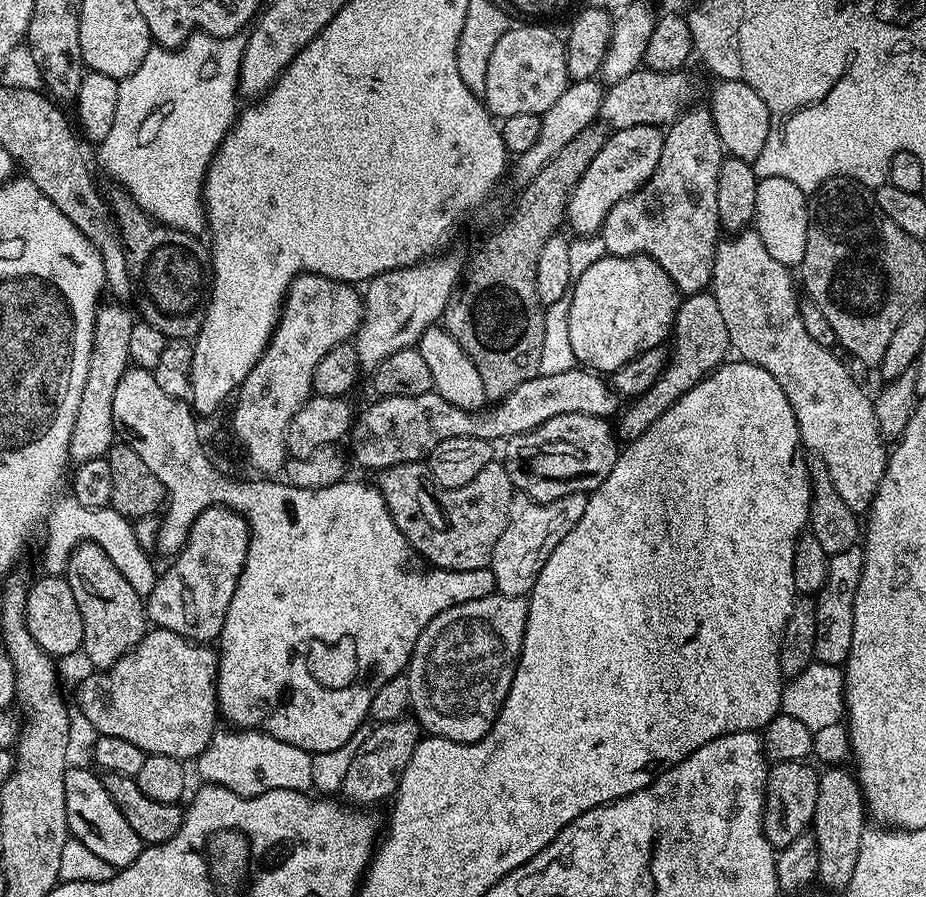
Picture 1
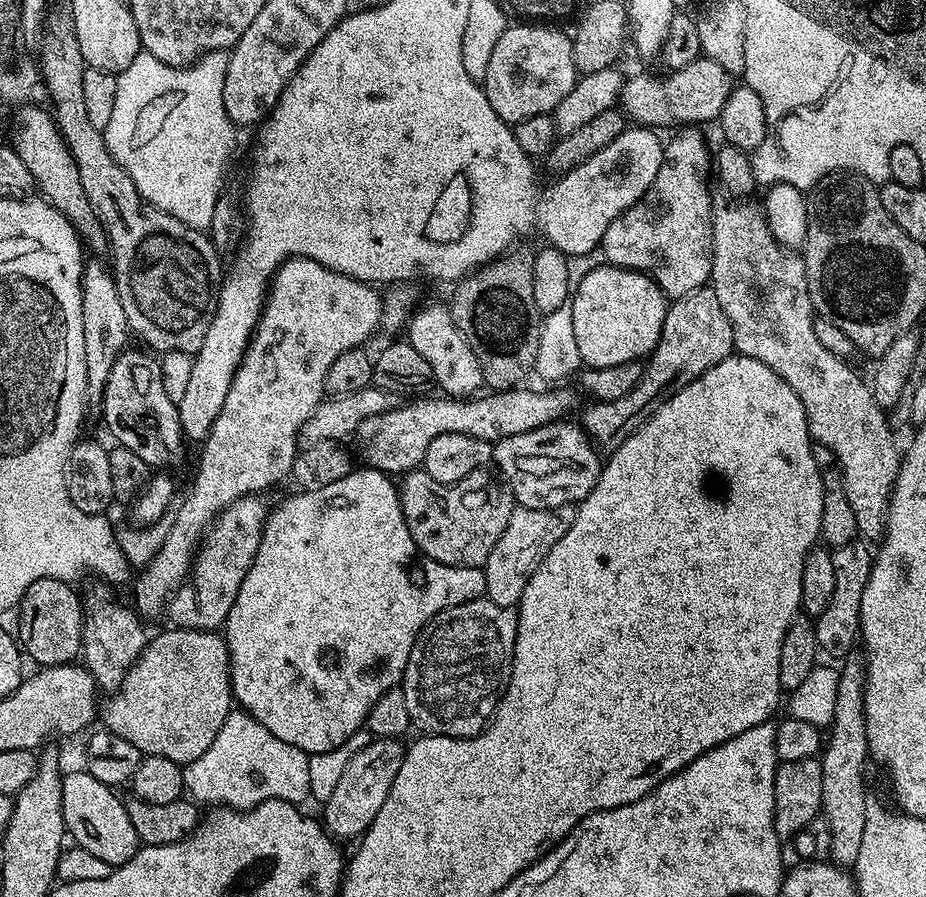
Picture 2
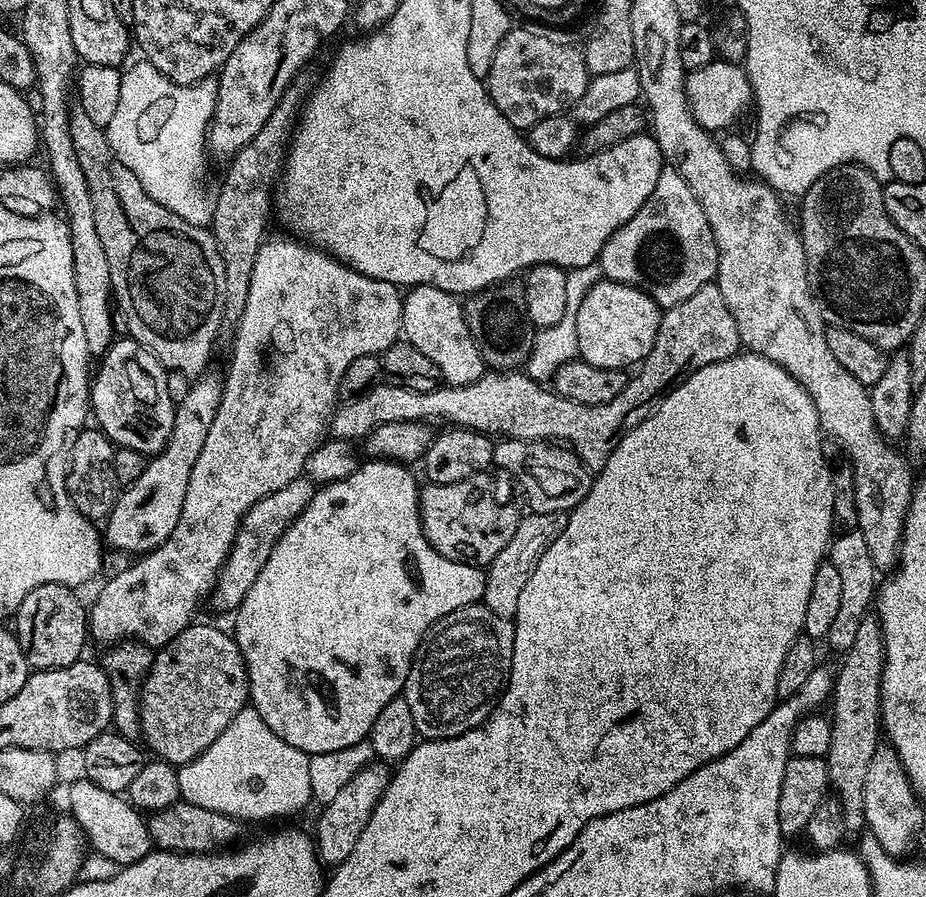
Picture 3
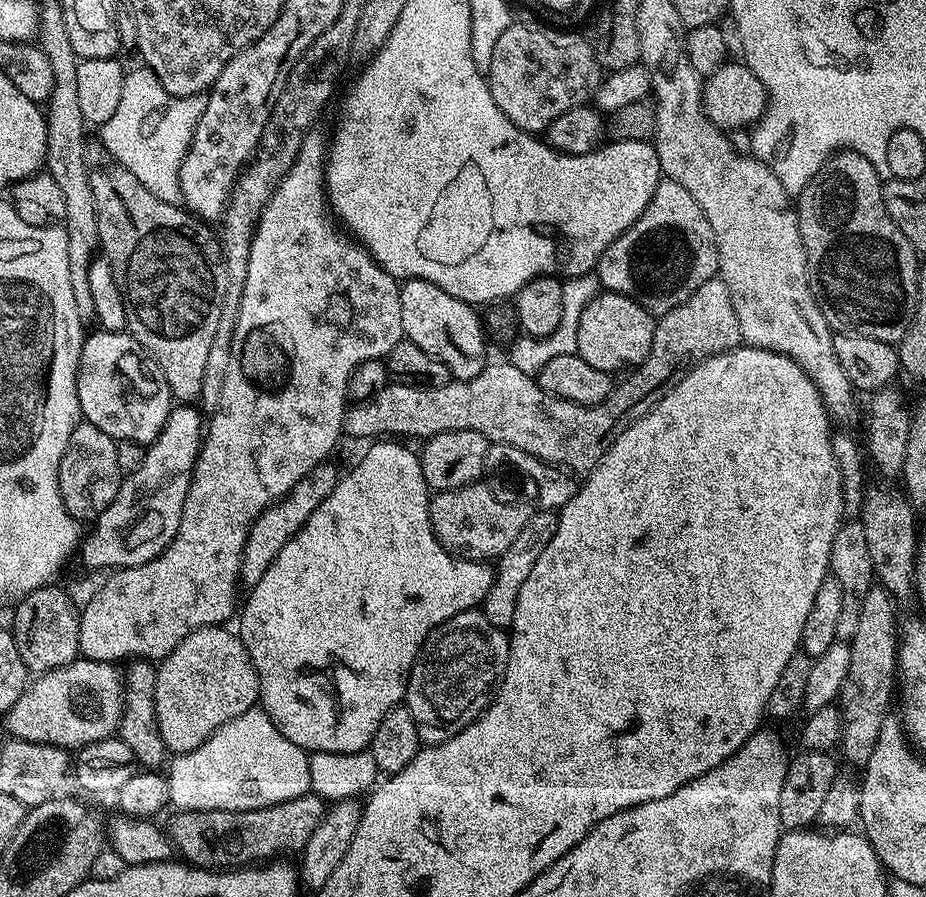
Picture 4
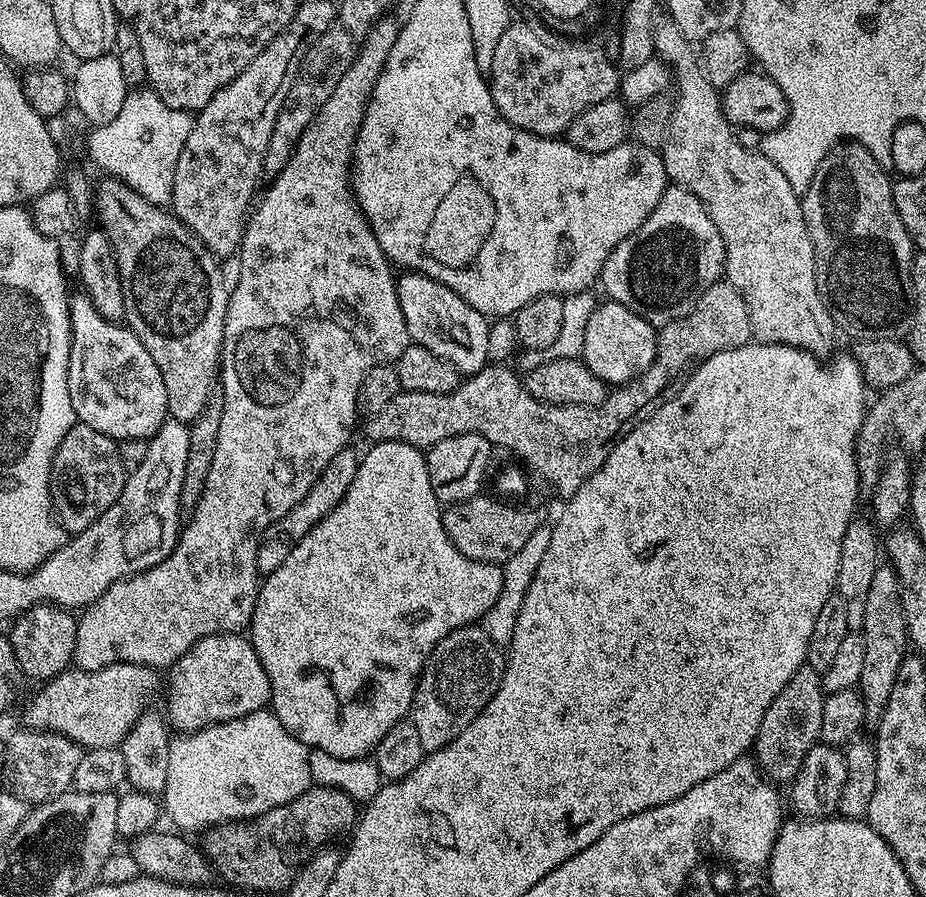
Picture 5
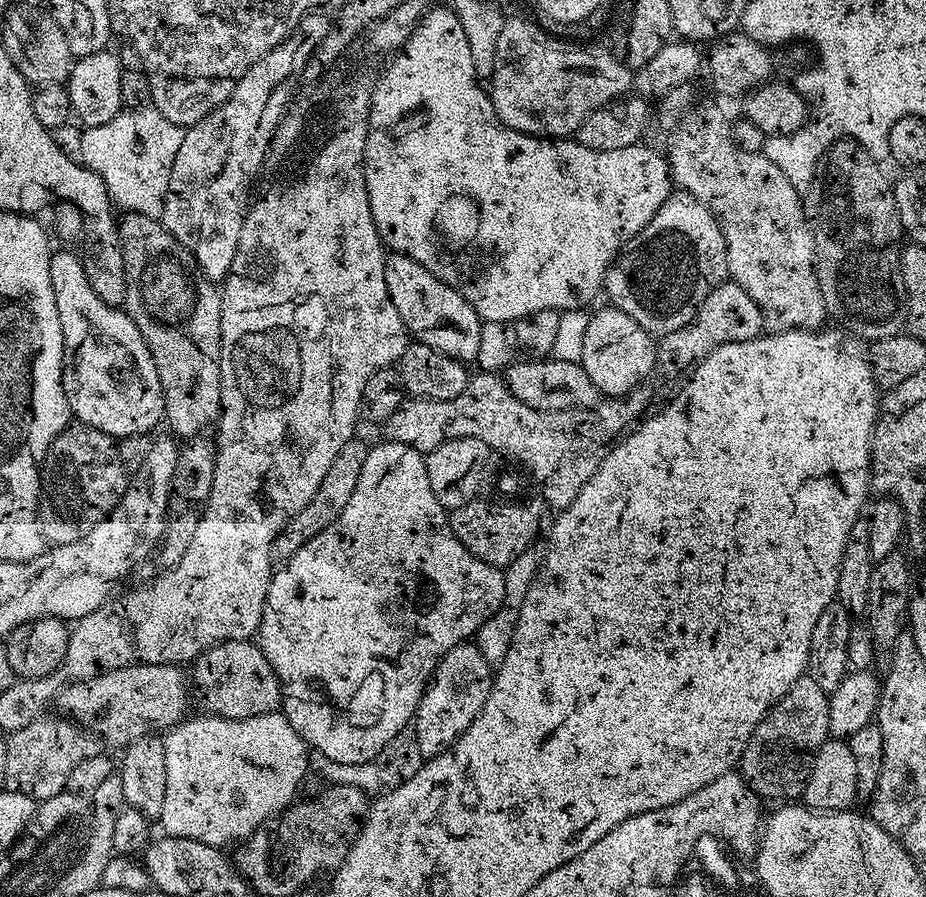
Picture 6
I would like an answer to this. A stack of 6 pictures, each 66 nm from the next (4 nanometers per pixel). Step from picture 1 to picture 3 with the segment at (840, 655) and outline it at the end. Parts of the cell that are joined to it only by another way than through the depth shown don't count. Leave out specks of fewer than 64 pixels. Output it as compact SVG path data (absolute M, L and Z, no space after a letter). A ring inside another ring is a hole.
M844 530L831 541L827 559L838 570L842 581L842 602L838 606L838 615L826 637L826 644L842 654L850 650L854 638L858 634L858 626L862 626L865 616L869 615L878 591L878 573L870 558L870 549L866 546L866 538L858 530Z

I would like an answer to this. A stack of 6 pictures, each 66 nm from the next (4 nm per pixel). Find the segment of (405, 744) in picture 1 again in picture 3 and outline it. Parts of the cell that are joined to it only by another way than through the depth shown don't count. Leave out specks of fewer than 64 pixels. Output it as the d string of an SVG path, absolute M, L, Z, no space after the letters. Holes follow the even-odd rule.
M371 762L357 776L350 778L346 786L342 786L338 798L333 798L329 804L319 809L320 817L316 820L314 843L321 865L335 866L350 858L350 850L354 850L362 830L366 830L366 822L370 822L370 814L382 798L389 779L390 768L387 763Z

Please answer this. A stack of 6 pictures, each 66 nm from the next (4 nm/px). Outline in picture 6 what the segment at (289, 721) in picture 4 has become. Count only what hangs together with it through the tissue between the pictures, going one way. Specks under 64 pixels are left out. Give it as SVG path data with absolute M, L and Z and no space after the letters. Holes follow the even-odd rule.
M393 440L379 443L369 447L366 462L362 462L362 474L358 474L358 486L354 486L354 494L350 494L346 510L342 510L342 514L338 514L338 518L334 518L326 530L307 540L291 558L273 571L258 633L262 654L266 654L266 662L270 662L280 683L280 702L285 718L290 726L294 726L294 730L298 730L309 749L326 754L326 758L334 758L334 762L357 764L367 760L375 761L382 746L386 746L394 734L413 723L418 702L440 659L454 646L475 637L482 622L486 622L504 605L503 571L493 564L482 562L470 554L462 542L458 542L448 521L449 509L444 508L442 502L434 498L434 490L430 490L430 478L426 478L425 453Z

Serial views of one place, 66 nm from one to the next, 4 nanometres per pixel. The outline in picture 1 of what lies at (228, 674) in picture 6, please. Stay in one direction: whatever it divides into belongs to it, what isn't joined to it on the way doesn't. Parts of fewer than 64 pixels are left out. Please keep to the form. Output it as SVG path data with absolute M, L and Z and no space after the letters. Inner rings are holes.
M153 627L145 631L144 636L131 648L125 656L118 658L109 668L93 671L93 676L88 676L80 684L76 692L76 700L80 703L80 712L88 719L88 724L102 736L113 736L114 738L126 738L126 742L134 742L145 754L149 756L165 756L174 758L181 762L192 762L208 749L208 744L213 736L217 735L216 720L218 721L218 709L216 707L216 669L218 667L218 652L215 647L207 644L195 644L193 640L182 638L165 628Z

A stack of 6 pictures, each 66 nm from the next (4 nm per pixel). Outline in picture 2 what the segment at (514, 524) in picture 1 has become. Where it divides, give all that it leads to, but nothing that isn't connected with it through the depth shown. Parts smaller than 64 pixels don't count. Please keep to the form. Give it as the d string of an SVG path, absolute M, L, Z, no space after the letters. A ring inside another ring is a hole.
M563 505L554 509L526 509L519 506L513 507L510 522L498 542L494 542L494 550L490 550L490 558L482 565L486 586L484 596L503 608L515 609L519 605L522 594L526 590L526 582L538 570L542 558L570 530L576 517L576 508L573 505Z

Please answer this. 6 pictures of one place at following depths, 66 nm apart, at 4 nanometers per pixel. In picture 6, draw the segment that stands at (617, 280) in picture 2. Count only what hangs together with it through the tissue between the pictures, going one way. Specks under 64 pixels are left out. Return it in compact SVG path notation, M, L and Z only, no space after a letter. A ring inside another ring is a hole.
M611 306L603 307L590 315L586 338L582 341L582 358L579 364L584 367L586 374L590 374L590 382L594 382L594 386L598 386L598 390L605 397L624 396L652 373L652 368L656 365L657 341L649 332L642 330L642 326L638 326L638 322L630 318L630 314Z

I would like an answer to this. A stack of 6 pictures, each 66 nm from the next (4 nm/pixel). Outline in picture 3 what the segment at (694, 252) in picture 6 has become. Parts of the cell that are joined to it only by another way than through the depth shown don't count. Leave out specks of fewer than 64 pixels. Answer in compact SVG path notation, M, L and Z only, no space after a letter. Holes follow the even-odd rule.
M665 166L662 169L658 174L658 182L654 182L650 198L646 198L646 202L640 207L638 214L630 218L630 222L626 222L605 242L598 263L606 280L647 286L648 295L661 309L672 308L678 302L686 302L686 298L690 298L694 290L715 281L718 246L714 242L712 227L710 222L706 222L706 210L702 210L694 190L690 190L686 178L682 178L682 174L675 167Z

